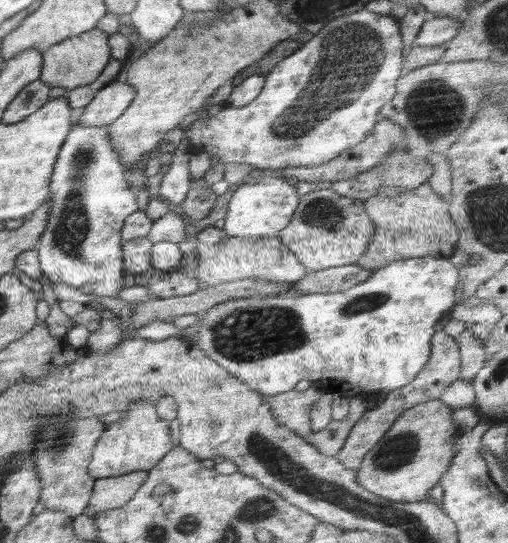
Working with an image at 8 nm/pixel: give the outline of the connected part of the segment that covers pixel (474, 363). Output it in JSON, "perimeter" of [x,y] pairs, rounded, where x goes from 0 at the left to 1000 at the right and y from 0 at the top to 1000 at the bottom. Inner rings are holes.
{"perimeter":[[[923,602],[904,621],[904,656],[907,657],[907,683],[904,696],[909,700],[931,700],[937,687],[955,669],[953,632],[941,626]]]}

